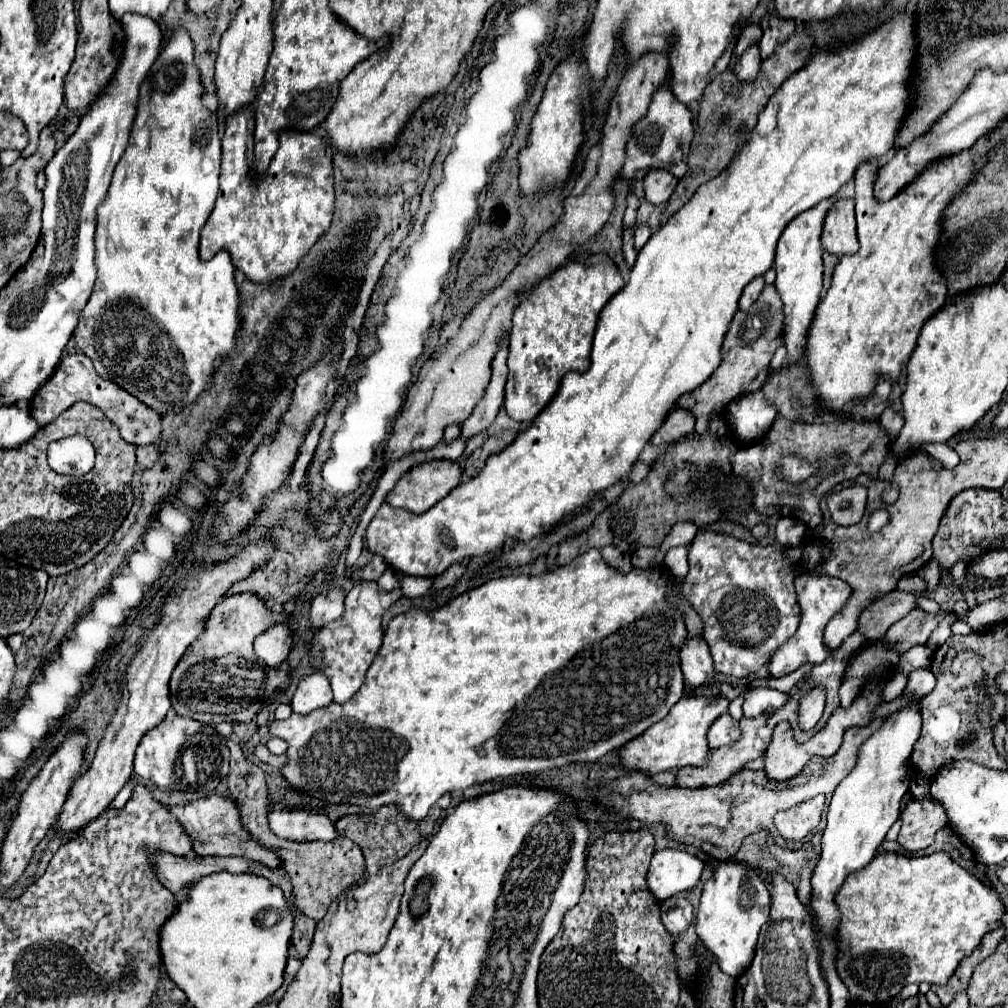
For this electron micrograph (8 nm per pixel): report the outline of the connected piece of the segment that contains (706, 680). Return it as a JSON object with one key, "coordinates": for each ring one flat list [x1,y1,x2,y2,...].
{"coordinates":[[689,636,685,640,685,646,681,648,681,670,685,676,685,684,691,688,709,686,713,682,713,660,703,638]]}

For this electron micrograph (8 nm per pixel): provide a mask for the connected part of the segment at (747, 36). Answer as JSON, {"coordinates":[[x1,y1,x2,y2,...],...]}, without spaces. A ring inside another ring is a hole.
{"coordinates":[[749,24,743,28,743,32,737,38,735,44,735,56,741,56,745,52,745,48,749,48,751,44,757,44,761,40,761,26,759,24]]}

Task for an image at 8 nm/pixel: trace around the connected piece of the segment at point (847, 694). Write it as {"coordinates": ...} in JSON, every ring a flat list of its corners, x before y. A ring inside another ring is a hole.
{"coordinates":[[845,678,843,684,841,684,841,688,839,688,841,708,849,708,861,688,863,688,863,680,859,680,859,678]]}

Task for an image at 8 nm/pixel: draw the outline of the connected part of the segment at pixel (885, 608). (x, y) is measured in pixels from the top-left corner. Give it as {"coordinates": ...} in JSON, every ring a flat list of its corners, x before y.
{"coordinates":[[893,590,885,594,883,598,875,600,869,608,865,608,859,614,859,626,857,630,867,640,879,640,885,636,891,624,901,620,905,614,909,614,915,608,915,596,907,592]]}

